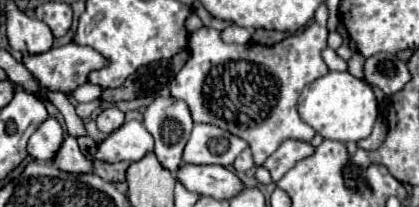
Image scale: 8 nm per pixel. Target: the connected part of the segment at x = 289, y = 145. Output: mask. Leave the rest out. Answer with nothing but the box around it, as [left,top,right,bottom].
[265,140,313,182]

